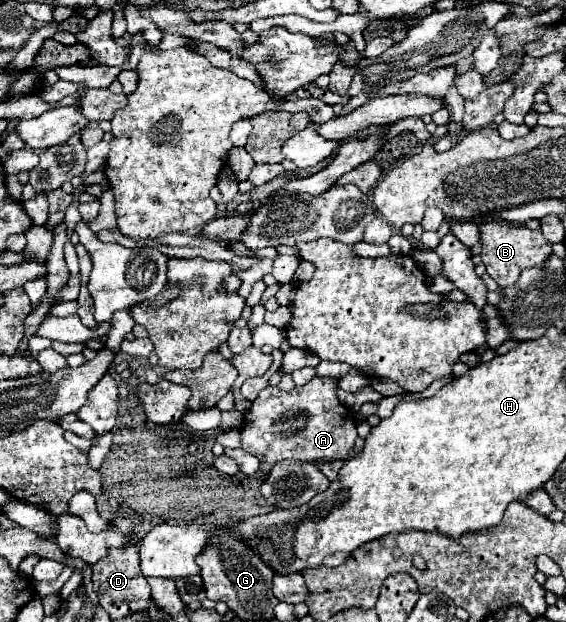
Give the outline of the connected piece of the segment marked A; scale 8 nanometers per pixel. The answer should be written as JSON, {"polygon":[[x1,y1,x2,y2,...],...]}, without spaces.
{"polygon":[[313,377,309,383,295,387,293,391,281,391,271,385,265,387,243,415,243,449,271,465,283,459,309,463,347,459,357,439,357,417,337,399,335,389,337,381,331,377]]}

